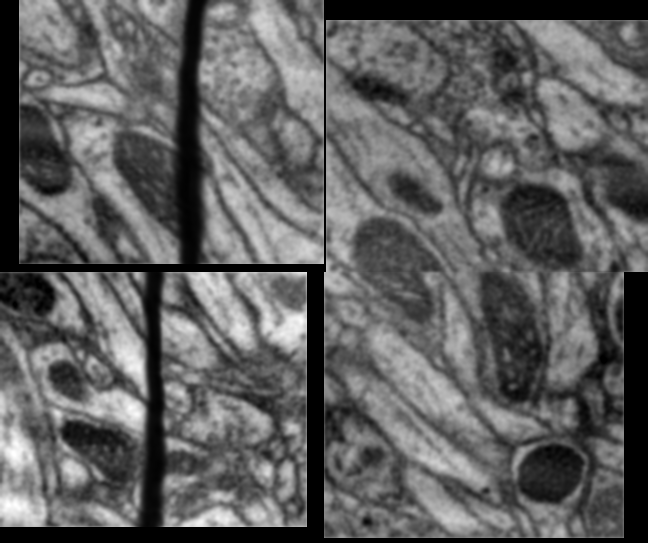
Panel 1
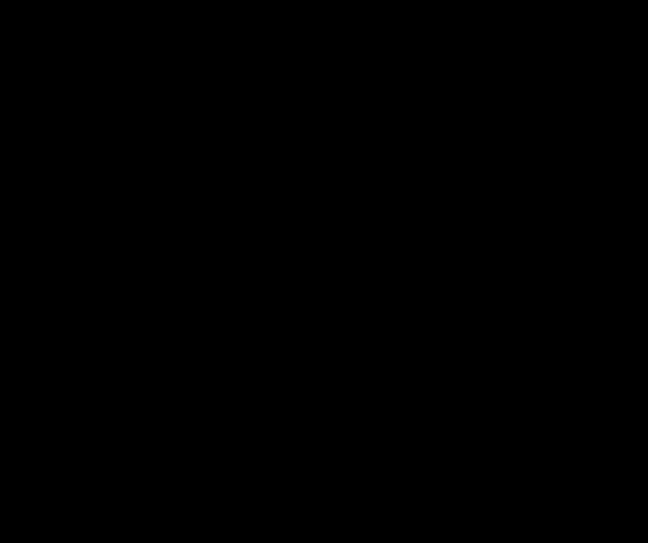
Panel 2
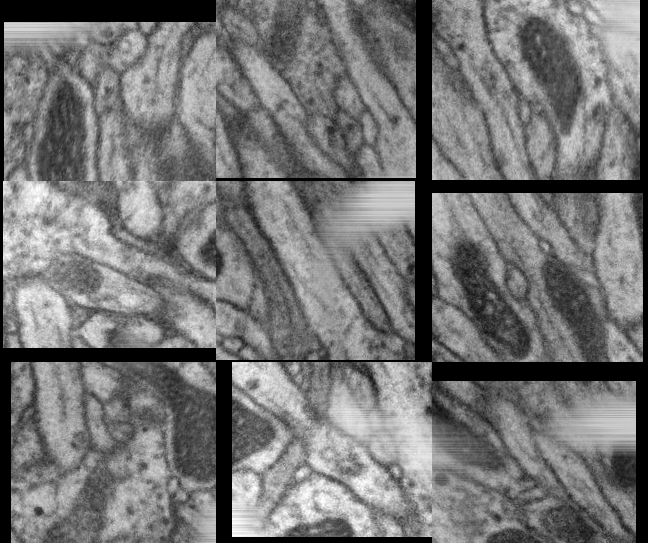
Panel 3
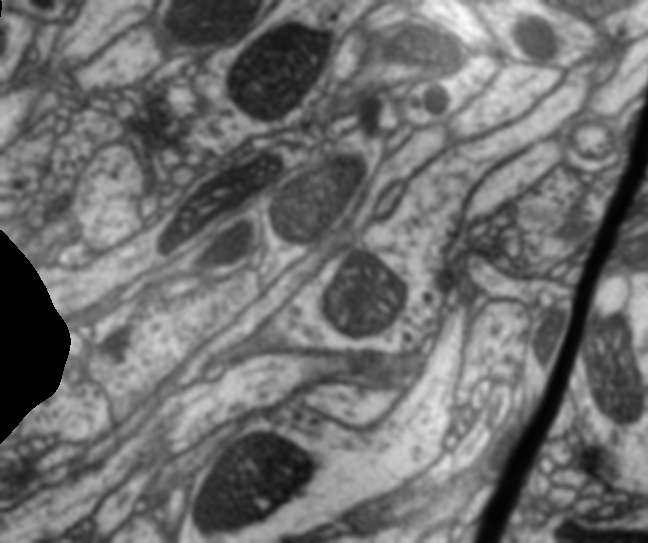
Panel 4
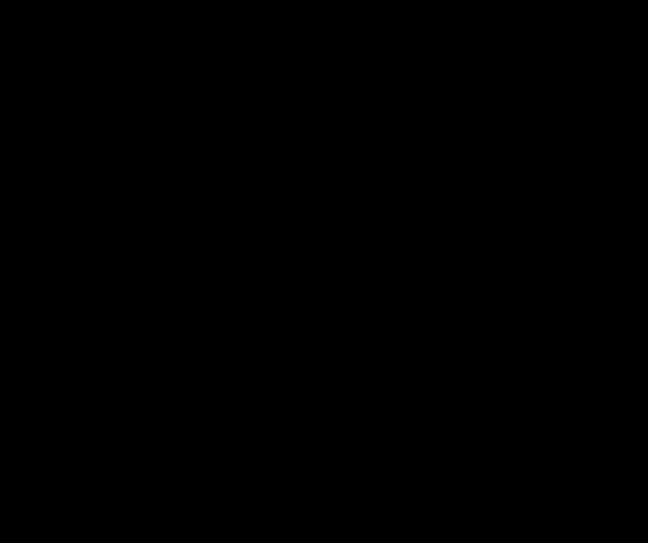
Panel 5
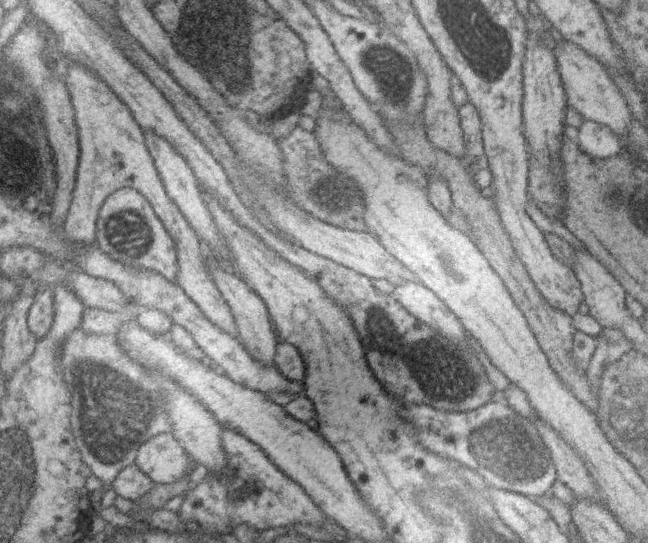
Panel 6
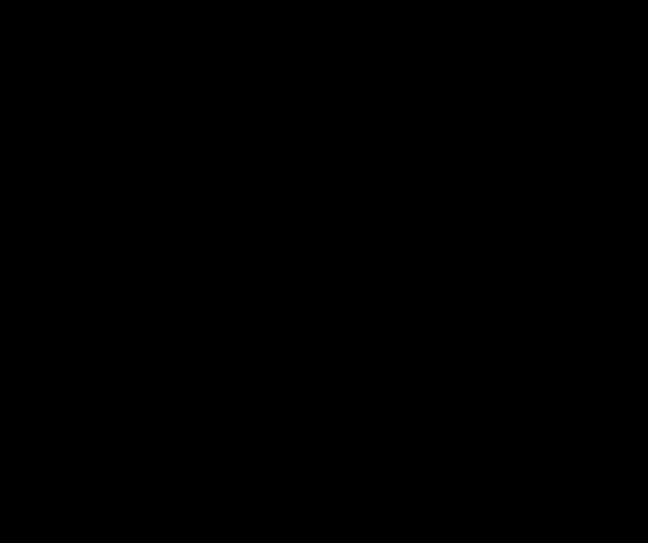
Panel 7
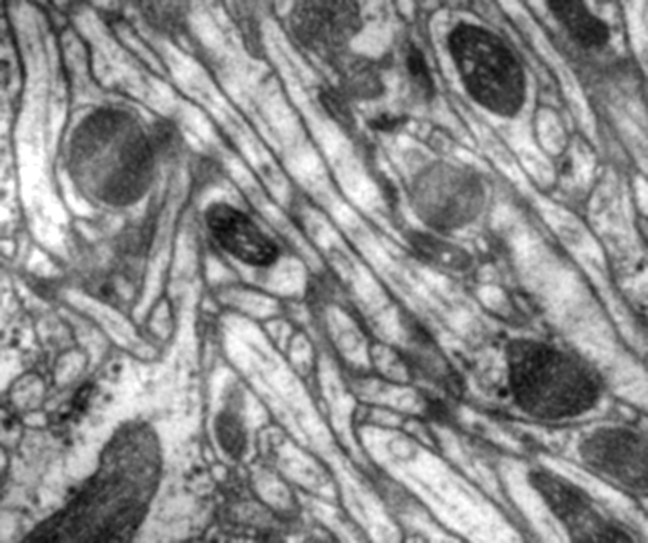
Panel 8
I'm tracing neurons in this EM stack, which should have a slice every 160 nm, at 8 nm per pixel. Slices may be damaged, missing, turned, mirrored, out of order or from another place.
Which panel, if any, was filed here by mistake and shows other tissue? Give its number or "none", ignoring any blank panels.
none

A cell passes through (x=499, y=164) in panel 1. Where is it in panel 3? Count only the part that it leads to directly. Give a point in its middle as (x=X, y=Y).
(x=541, y=144)

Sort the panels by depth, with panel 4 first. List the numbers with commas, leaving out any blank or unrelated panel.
4, 1, 3, 6, 8

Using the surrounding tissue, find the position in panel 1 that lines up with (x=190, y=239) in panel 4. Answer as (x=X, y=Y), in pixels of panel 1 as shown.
(x=341, y=137)

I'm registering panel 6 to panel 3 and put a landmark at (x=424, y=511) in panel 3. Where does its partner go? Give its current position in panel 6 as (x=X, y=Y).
(x=334, y=465)

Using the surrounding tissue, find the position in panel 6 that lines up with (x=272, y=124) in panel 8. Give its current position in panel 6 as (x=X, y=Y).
(x=158, y=128)

